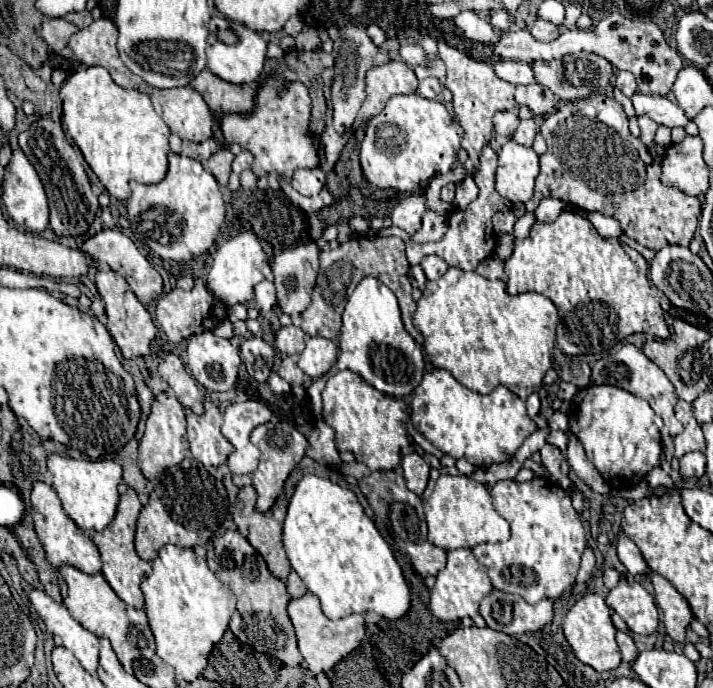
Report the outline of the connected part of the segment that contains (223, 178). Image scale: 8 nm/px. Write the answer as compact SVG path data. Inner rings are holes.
M219 149L217 153L211 155L211 159L205 163L205 169L209 173L213 173L213 177L217 179L217 183L221 187L227 185L229 181L229 173L231 173L231 161L233 161L233 153L229 149Z

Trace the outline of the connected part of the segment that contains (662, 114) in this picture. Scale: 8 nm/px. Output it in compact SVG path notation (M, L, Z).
M635 93L631 97L637 115L647 115L653 121L657 121L659 125L665 125L669 129L673 127L687 127L689 125L689 117L685 115L685 111L669 101L667 97L661 95L643 95L643 93Z

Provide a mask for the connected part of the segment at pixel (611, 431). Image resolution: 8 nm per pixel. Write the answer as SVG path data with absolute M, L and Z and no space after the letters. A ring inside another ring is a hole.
M589 385L577 391L577 395L571 401L569 407L569 427L573 435L581 441L587 459L595 465L595 469L601 473L601 477L611 485L611 487L623 487L631 489L639 481L645 479L645 475L660 464L662 454L661 434L657 425L653 423L655 413L649 407L649 403L621 387L615 385Z

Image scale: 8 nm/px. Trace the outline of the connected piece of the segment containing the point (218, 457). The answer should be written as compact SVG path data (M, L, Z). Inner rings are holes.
M205 401L205 413L195 415L185 409L187 441L193 459L203 465L219 467L231 455L231 443L221 435L219 427L223 415L219 407L211 401Z

